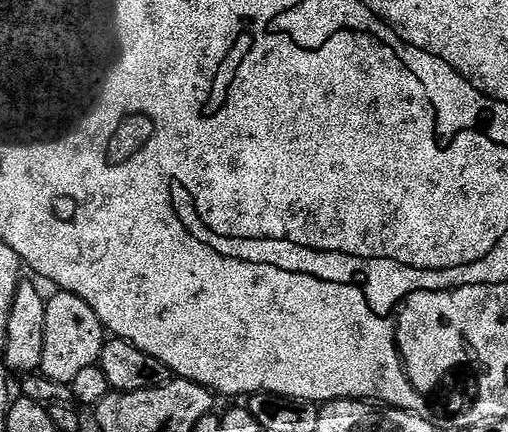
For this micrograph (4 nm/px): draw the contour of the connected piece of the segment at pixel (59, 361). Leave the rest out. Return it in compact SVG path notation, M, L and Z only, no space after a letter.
M67 291L51 294L46 300L44 317L44 357L41 374L52 382L72 385L84 369L95 366L101 360L102 350L108 341L108 332L100 317L80 297Z

